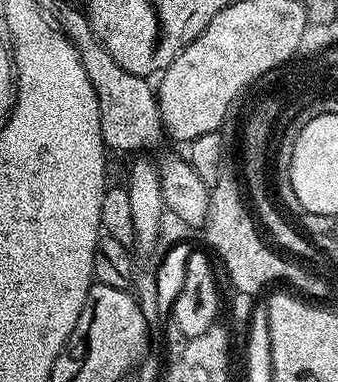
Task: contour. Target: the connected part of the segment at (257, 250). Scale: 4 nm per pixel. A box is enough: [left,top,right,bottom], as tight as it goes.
[204,179,292,294]

